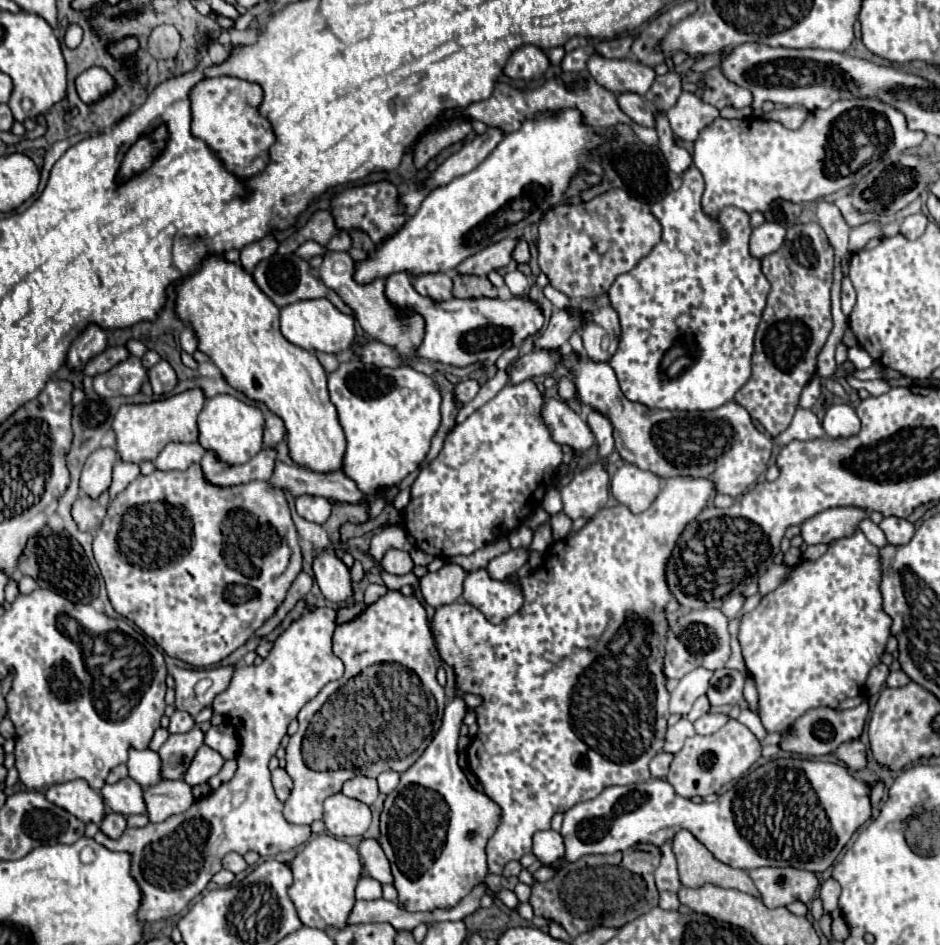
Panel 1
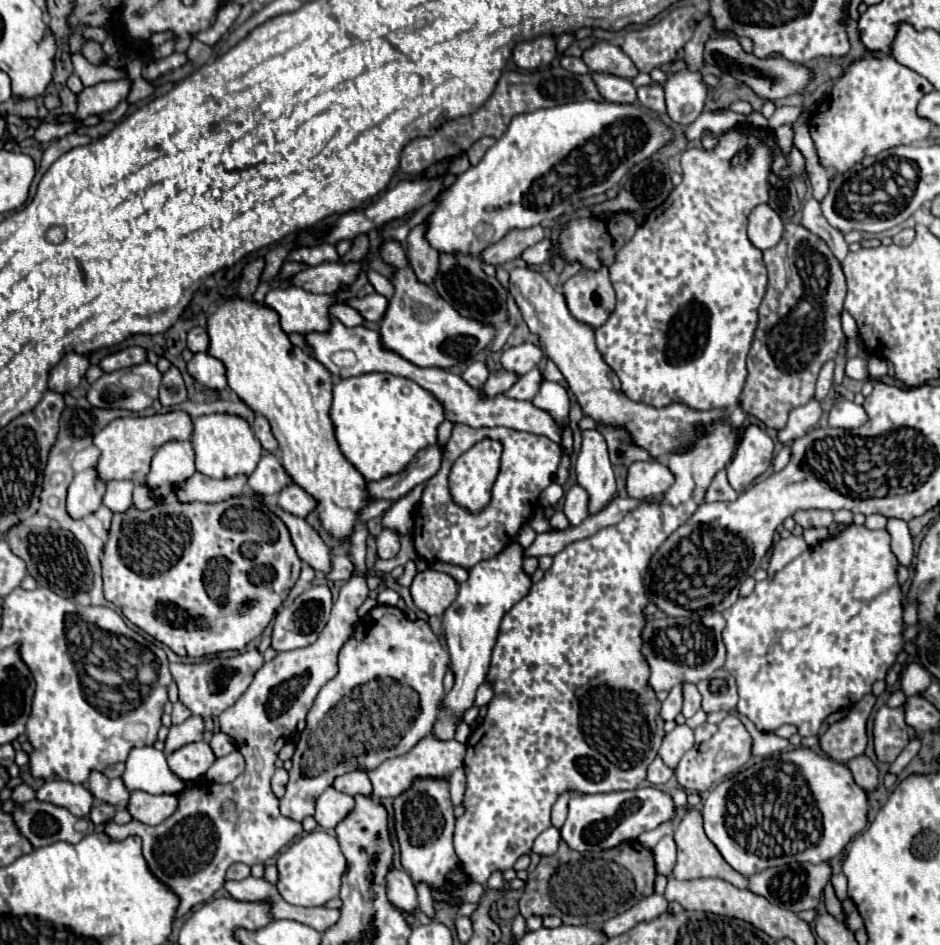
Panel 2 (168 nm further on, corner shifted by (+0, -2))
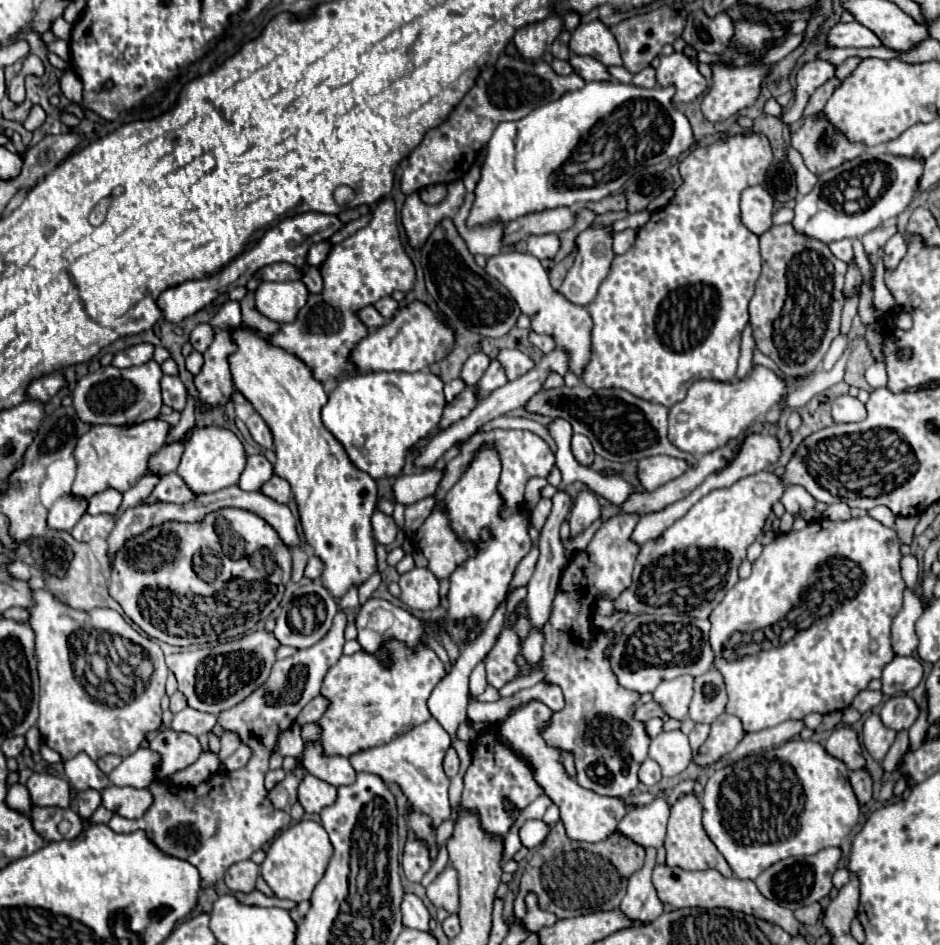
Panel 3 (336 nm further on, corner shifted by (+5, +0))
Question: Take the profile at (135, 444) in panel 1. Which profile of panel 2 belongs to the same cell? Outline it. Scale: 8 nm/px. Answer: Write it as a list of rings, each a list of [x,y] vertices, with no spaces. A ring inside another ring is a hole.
[[[170,411],[164,415],[150,417],[120,417],[106,425],[96,437],[94,445],[100,449],[100,459],[96,463],[96,475],[100,481],[108,483],[112,479],[128,479],[138,485],[150,471],[152,455],[168,441],[184,441],[192,435],[190,415],[184,411]]]

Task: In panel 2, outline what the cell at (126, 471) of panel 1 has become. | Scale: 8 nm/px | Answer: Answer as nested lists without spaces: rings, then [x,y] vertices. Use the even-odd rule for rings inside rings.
[[[126,481],[106,483],[104,505],[106,505],[112,513],[128,511],[128,509],[132,507],[132,491],[134,491],[134,483],[126,483]]]

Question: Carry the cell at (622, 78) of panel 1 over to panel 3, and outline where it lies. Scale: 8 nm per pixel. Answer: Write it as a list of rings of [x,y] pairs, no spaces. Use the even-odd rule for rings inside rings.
[[[591,21],[591,23],[579,25],[571,33],[569,47],[575,55],[593,57],[607,67],[623,65],[615,37],[601,21]]]

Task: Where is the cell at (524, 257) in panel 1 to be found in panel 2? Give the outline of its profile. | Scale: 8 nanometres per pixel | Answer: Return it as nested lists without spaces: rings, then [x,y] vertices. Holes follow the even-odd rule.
[[[544,239],[544,241],[536,243],[534,247],[528,247],[528,249],[522,253],[522,259],[524,259],[528,265],[548,263],[550,257],[552,257],[552,249],[554,249],[554,243],[552,243],[550,239]]]

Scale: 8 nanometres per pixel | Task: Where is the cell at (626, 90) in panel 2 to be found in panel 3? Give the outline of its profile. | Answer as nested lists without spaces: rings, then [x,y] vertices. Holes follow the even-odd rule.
[[[573,55],[569,59],[569,63],[573,65],[575,73],[581,75],[587,83],[591,83],[591,81],[609,81],[611,79],[607,67],[601,65],[601,61],[593,59],[593,57],[577,57],[577,55]]]

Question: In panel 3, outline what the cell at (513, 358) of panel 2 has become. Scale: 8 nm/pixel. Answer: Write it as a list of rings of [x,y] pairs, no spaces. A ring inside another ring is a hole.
[[[493,359],[493,361],[491,361],[491,365],[489,365],[489,369],[487,369],[487,371],[485,371],[485,375],[481,377],[481,381],[477,383],[479,399],[487,397],[493,389],[497,389],[497,387],[501,387],[501,385],[505,385],[505,383],[507,383],[505,369],[503,369],[503,365],[501,365],[497,359]]]

